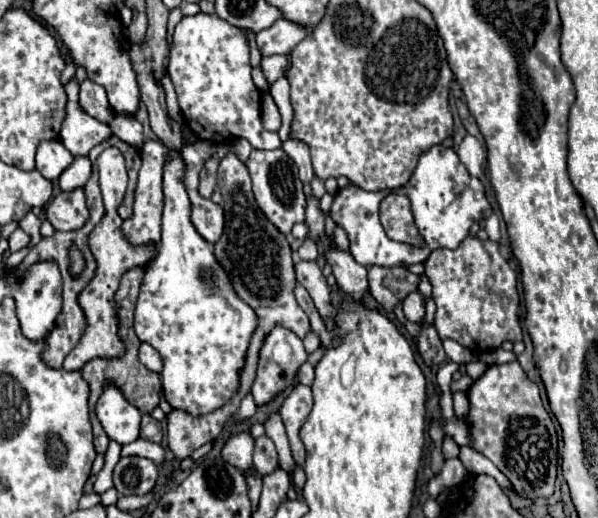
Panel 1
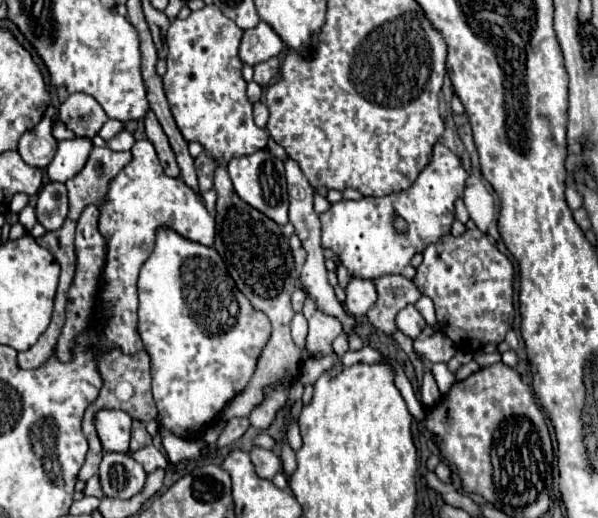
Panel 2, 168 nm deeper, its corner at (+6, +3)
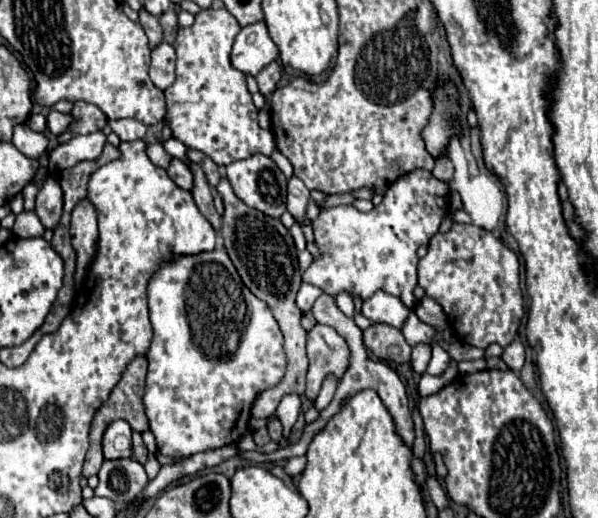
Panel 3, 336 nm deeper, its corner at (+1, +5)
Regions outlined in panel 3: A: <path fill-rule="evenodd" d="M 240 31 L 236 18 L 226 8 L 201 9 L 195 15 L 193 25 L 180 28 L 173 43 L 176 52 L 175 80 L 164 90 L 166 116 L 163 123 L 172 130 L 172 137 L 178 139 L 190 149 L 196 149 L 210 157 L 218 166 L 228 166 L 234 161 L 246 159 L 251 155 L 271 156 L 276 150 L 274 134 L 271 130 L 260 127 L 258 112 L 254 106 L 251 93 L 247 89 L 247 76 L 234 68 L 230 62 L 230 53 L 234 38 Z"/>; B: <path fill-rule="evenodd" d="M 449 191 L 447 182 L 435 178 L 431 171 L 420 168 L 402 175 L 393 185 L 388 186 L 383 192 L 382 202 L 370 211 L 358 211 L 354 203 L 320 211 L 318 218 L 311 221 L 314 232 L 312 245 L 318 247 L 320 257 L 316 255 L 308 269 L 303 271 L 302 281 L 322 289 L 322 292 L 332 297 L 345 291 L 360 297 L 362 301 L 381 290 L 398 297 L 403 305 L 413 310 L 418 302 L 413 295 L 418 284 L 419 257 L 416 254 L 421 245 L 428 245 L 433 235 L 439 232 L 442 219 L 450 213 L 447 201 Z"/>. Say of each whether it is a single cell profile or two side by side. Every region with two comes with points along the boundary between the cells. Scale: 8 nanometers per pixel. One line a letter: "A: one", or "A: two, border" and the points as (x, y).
A: one
B: one

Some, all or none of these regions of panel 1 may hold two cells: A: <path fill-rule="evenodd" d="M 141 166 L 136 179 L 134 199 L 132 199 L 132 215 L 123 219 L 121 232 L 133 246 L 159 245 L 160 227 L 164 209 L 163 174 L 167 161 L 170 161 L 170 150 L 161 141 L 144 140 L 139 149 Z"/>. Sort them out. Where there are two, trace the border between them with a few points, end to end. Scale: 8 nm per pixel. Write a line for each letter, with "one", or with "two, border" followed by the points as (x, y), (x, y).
A: one

